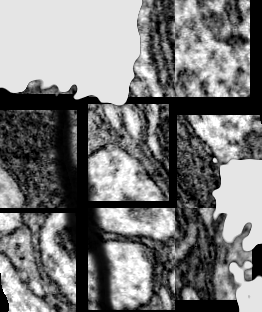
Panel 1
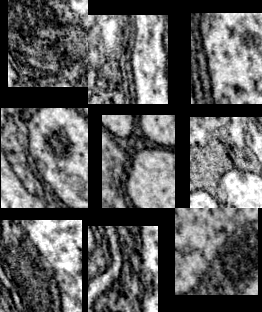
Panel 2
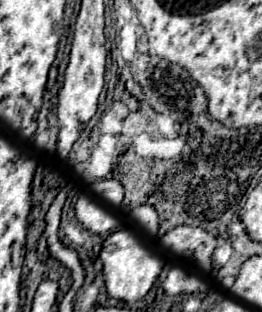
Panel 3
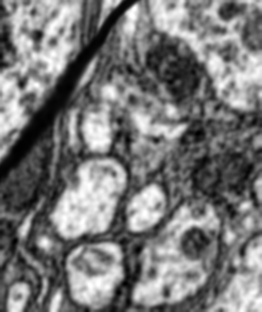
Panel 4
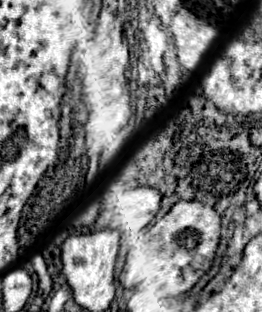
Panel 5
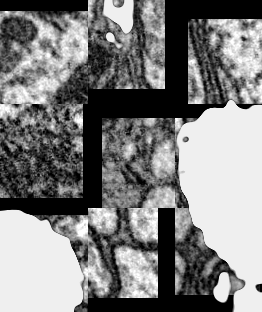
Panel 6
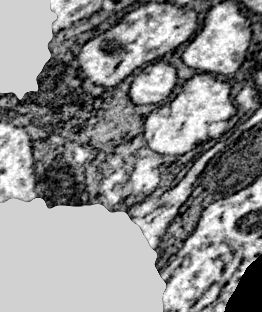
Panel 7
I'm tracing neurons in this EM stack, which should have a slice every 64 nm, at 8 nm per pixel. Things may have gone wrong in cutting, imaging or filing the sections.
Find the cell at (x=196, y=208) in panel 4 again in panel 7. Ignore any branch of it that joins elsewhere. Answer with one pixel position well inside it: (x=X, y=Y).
(x=148, y=32)

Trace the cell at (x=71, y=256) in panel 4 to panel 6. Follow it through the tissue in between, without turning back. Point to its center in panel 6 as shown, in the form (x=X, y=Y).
(x=145, y=273)

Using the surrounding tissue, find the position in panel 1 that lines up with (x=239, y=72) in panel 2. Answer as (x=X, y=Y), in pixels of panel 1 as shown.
(x=200, y=54)

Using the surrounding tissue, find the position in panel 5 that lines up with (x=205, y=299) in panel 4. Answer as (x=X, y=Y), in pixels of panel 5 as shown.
(x=201, y=298)

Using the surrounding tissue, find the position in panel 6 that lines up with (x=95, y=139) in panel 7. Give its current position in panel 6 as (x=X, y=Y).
(x=106, y=169)

